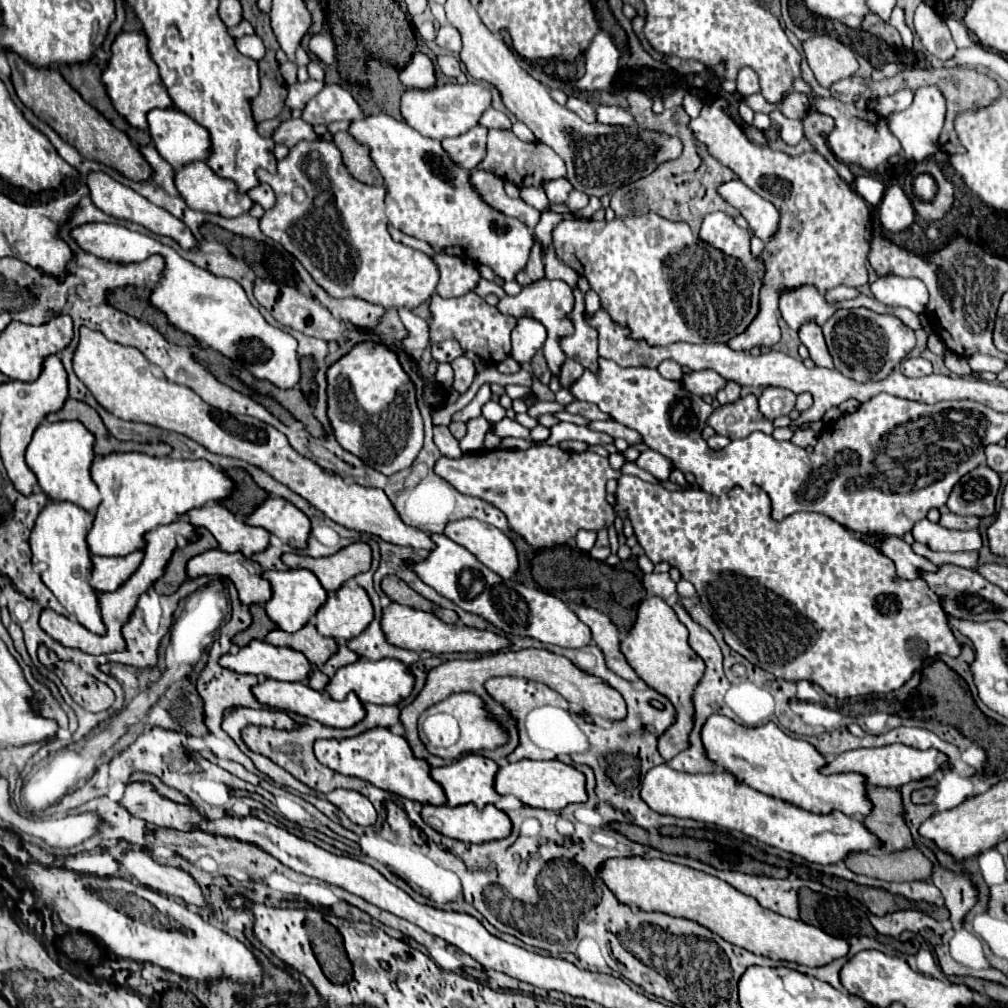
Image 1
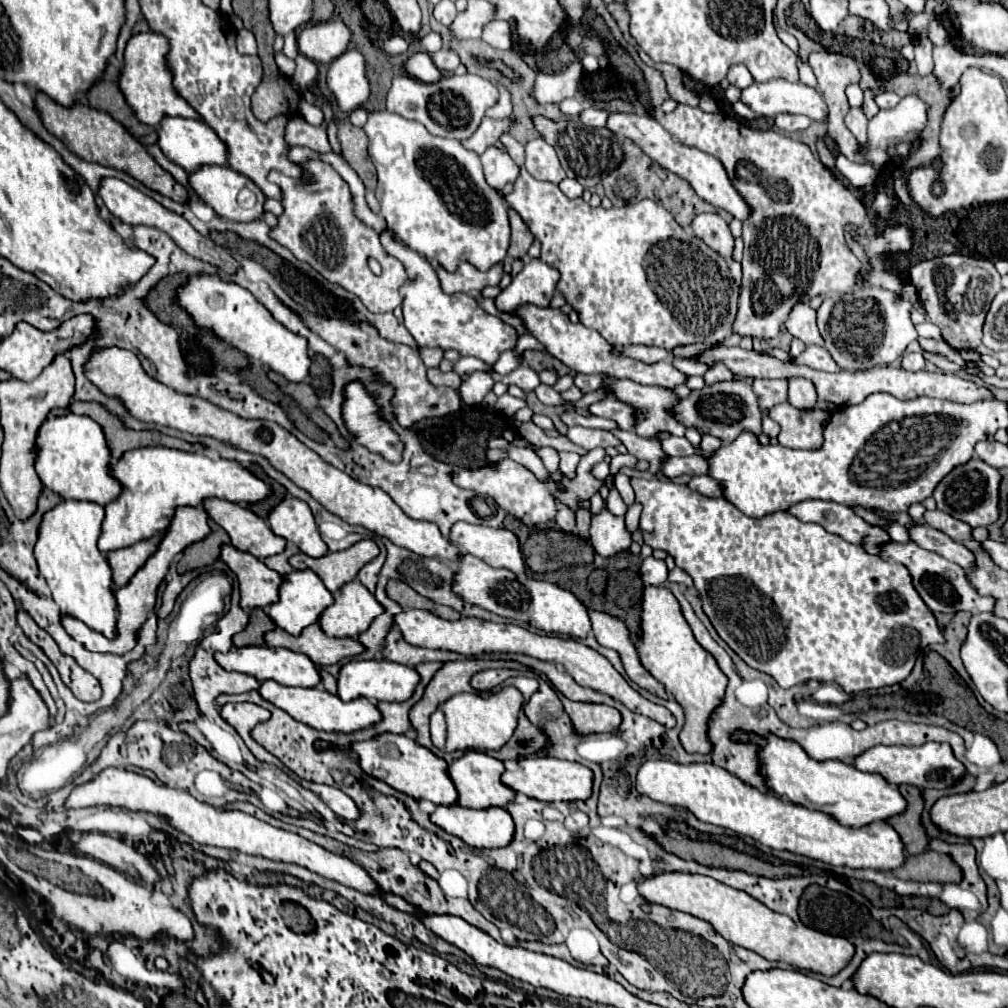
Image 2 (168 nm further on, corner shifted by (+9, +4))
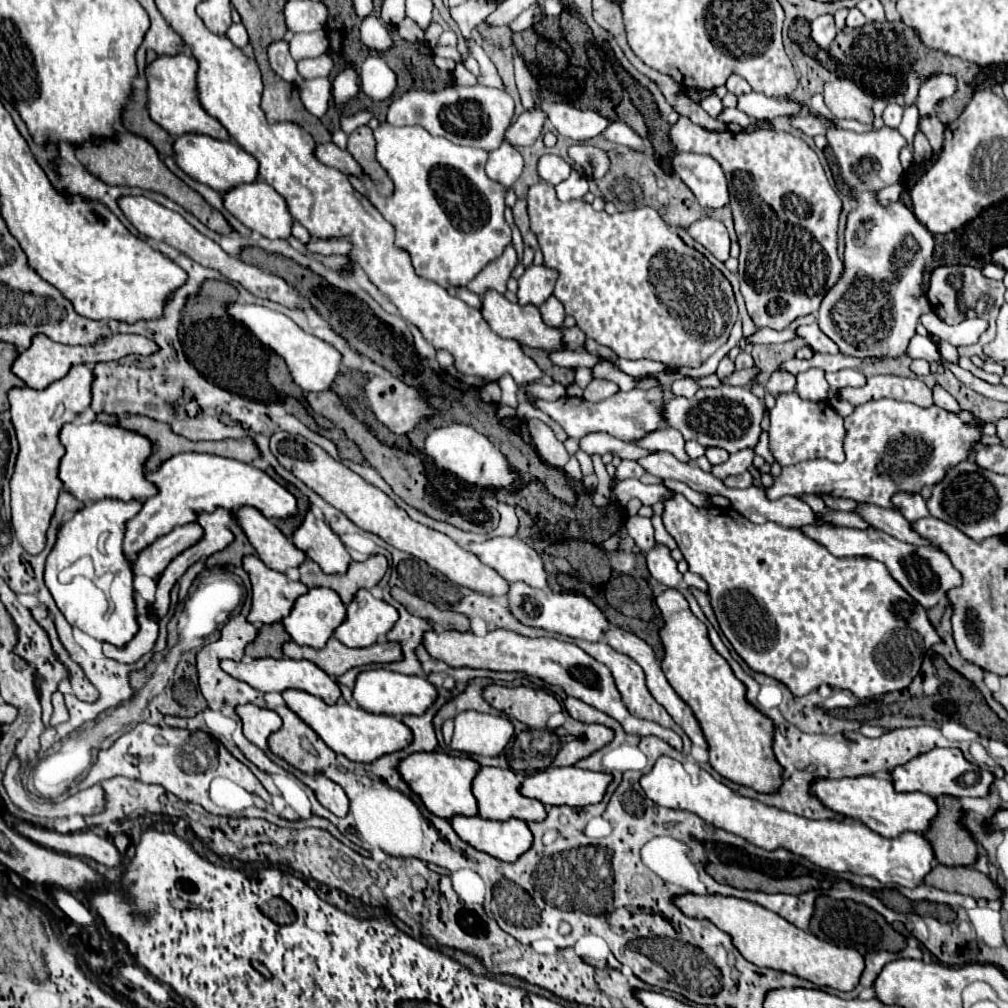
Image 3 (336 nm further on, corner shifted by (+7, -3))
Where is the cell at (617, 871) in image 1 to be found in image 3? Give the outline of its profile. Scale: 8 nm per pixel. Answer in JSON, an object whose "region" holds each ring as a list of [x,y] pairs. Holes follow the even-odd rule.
{"region":[[[685,894],[675,898],[675,904],[683,910],[683,914],[699,920],[711,920],[717,928],[727,932],[733,938],[735,948],[741,956],[757,966],[781,970],[799,978],[805,978],[817,986],[829,986],[835,990],[849,992],[857,986],[861,972],[865,970],[863,956],[853,948],[839,948],[825,940],[819,940],[815,934],[805,932],[779,914],[747,900],[725,898],[719,894],[699,896],[699,894]]]}

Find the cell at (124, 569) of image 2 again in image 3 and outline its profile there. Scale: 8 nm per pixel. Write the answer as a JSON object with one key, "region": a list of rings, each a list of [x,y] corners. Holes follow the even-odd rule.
{"region":[[[197,522],[177,526],[175,530],[157,538],[153,544],[149,544],[145,550],[141,550],[137,554],[137,560],[133,562],[133,572],[145,574],[149,578],[163,574],[165,566],[173,558],[177,558],[177,554],[181,554],[183,550],[187,550],[189,546],[199,542],[201,536],[203,536],[203,530],[201,530],[201,526],[197,526]]]}

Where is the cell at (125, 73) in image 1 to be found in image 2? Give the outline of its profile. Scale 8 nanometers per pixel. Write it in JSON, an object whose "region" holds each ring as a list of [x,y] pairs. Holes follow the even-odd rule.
{"region":[[[153,31],[131,35],[125,47],[123,55],[125,63],[123,63],[123,75],[119,75],[119,91],[123,91],[127,105],[131,107],[131,111],[135,111],[135,117],[145,125],[157,125],[163,119],[163,115],[199,119],[199,115],[191,109],[191,105],[183,97],[179,97],[171,85],[173,77],[165,65],[167,51],[169,51],[167,39]]]}

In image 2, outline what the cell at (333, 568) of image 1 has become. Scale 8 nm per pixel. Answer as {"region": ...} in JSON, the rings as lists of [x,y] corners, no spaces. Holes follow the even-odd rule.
{"region":[[[363,539],[363,541],[357,541],[355,545],[351,545],[345,551],[327,553],[319,559],[297,553],[289,559],[289,563],[291,563],[293,569],[315,571],[319,575],[319,579],[325,583],[325,587],[331,593],[335,593],[341,585],[351,581],[365,563],[369,563],[377,555],[379,555],[379,547],[371,539]]]}

